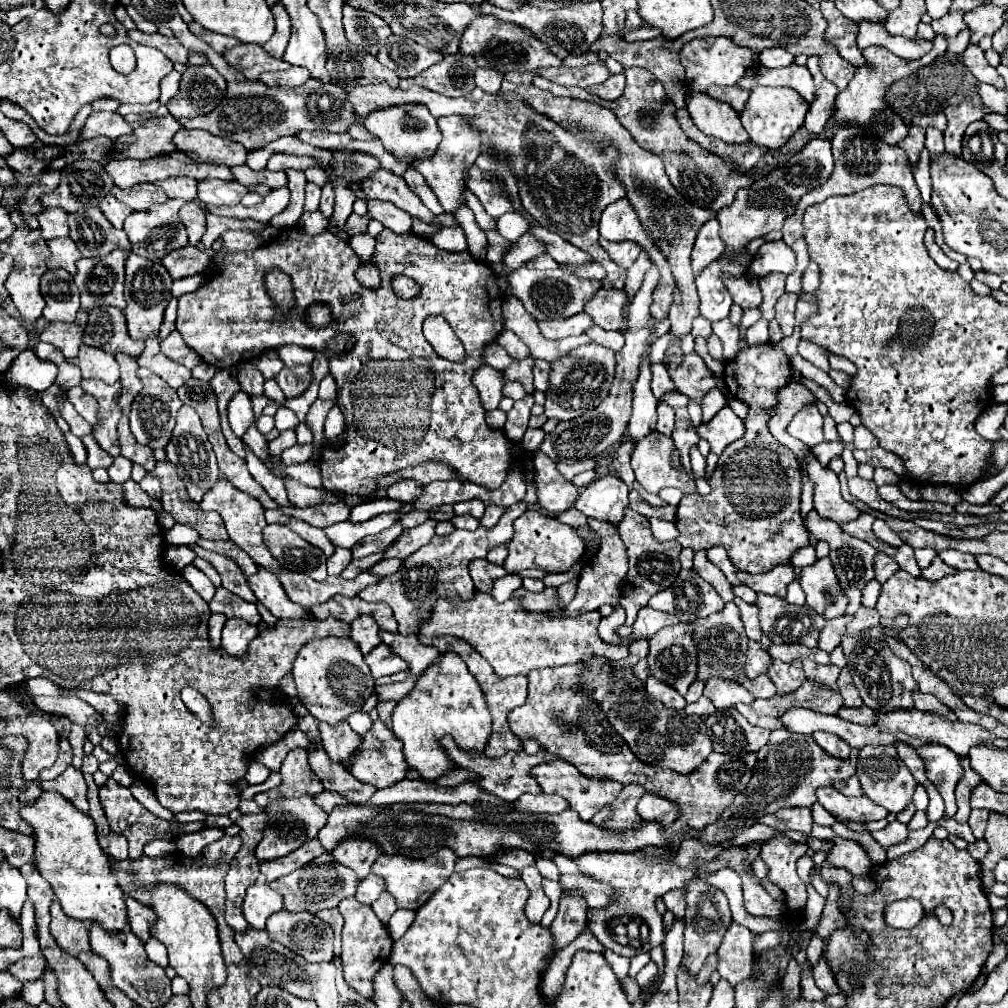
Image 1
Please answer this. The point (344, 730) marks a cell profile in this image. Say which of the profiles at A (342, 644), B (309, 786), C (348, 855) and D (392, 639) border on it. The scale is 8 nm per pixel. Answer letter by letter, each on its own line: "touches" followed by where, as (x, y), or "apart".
A: touches (332, 724)
B: apart
C: apart
D: apart

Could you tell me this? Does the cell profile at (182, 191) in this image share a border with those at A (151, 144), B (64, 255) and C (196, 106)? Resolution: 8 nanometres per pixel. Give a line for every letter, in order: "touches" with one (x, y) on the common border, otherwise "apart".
A: apart
B: apart
C: apart

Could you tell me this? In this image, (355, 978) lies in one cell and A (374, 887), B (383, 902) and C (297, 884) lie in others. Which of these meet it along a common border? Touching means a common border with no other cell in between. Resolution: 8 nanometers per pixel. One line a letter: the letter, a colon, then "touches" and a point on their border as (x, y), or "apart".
A: touches (361, 902)
B: touches (377, 916)
C: touches (343, 899)

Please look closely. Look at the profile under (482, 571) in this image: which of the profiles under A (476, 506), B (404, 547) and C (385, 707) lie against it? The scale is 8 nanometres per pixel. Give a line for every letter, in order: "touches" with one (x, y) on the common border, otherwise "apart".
A: apart
B: apart
C: apart

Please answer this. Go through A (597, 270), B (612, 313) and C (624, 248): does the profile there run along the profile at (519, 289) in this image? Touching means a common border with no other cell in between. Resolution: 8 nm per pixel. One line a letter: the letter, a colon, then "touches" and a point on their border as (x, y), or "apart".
A: touches (587, 278)
B: touches (591, 299)
C: apart

